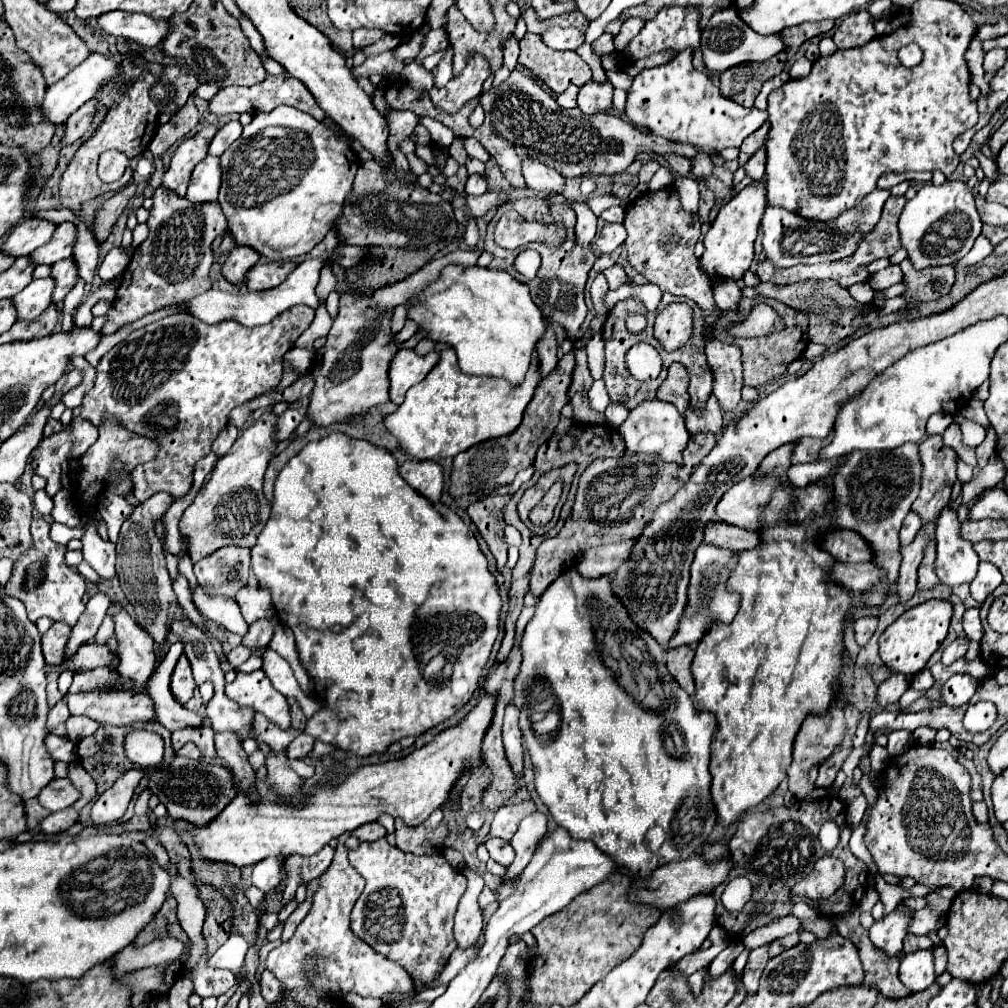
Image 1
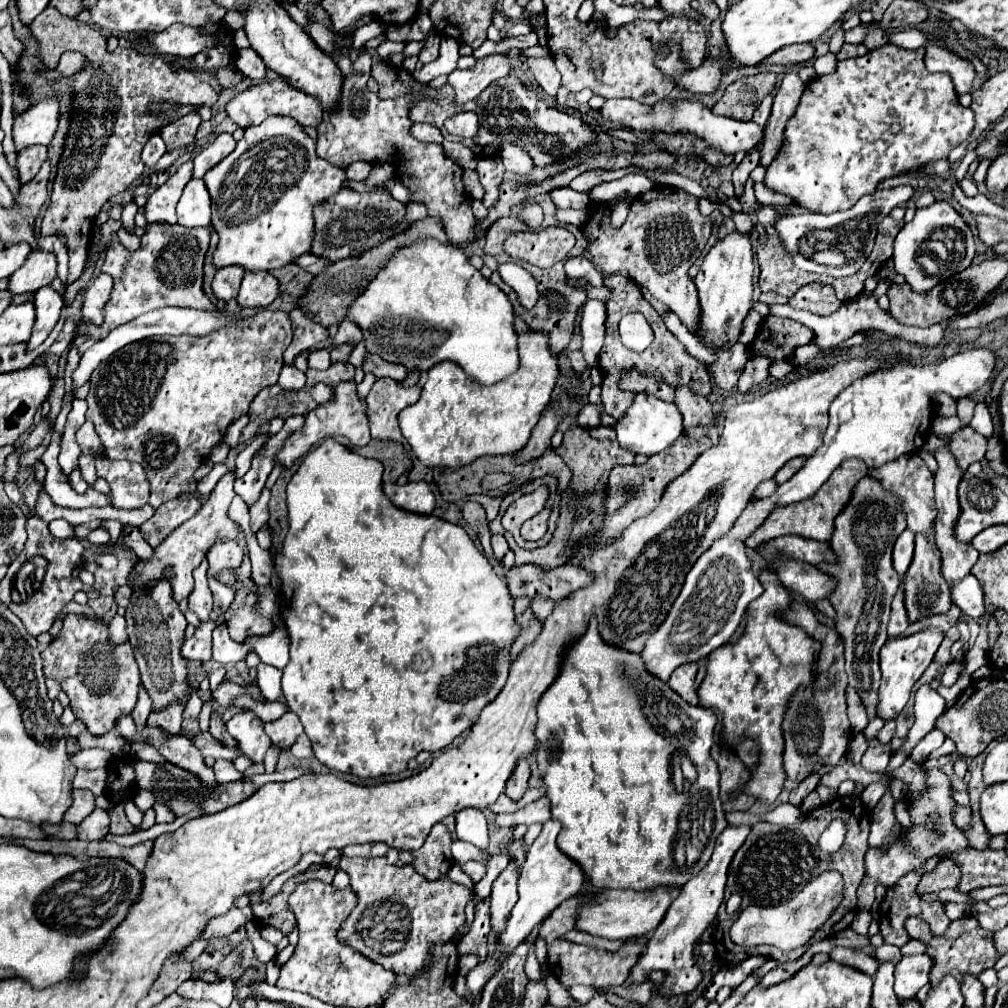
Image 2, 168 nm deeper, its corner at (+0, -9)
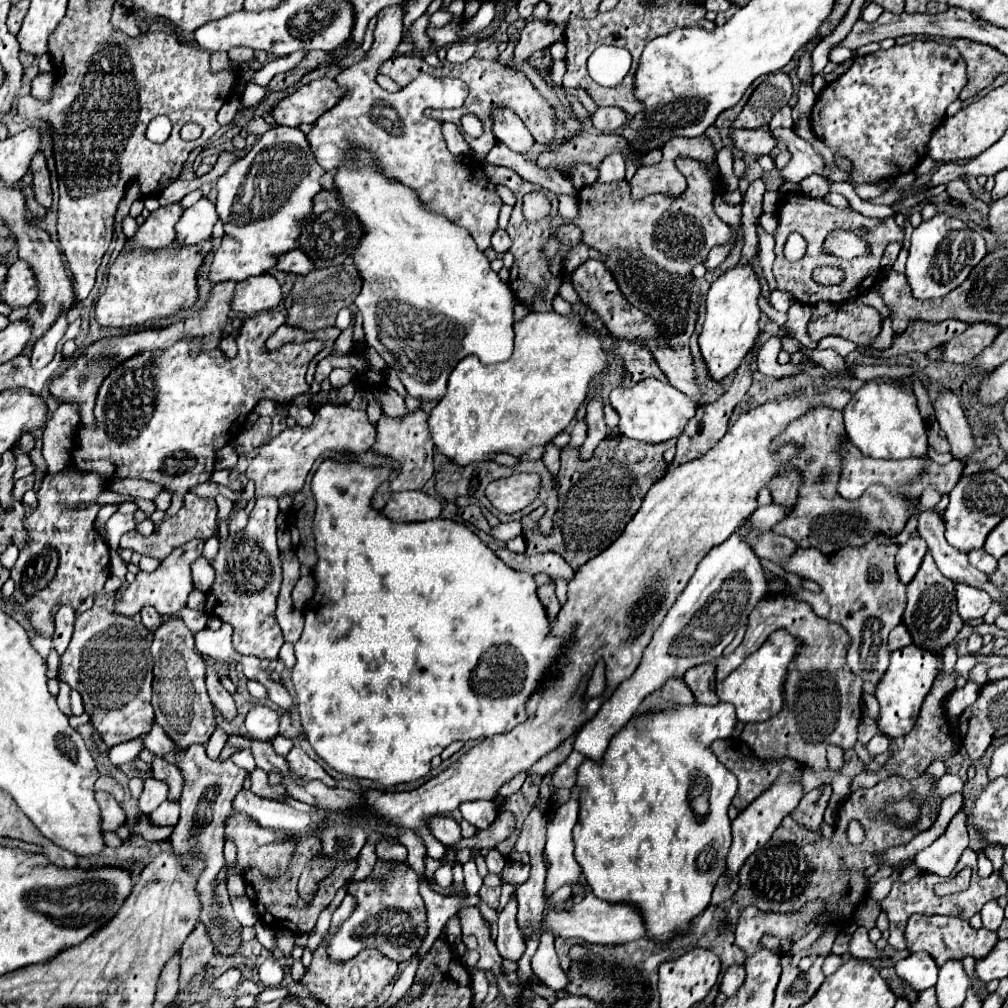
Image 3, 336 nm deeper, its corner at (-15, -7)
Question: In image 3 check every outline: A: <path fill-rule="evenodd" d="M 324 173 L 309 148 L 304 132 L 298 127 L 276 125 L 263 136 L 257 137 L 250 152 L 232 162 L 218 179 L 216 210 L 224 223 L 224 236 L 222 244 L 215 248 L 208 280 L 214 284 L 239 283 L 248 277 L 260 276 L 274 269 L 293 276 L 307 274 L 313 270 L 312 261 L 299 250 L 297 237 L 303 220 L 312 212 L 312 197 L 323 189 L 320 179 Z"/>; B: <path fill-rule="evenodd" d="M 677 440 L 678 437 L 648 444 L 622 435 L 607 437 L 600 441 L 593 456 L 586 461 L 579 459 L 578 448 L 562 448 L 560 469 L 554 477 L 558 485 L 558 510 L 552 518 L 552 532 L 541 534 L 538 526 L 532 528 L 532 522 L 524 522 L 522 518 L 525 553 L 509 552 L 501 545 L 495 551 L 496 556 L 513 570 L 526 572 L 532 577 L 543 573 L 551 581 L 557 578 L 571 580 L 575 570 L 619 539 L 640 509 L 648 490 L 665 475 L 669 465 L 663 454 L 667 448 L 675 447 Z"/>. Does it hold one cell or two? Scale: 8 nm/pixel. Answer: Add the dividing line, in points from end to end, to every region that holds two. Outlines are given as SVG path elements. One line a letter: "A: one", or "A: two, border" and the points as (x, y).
A: two, border (297, 247), (283, 251), (275, 259), (275, 268)
B: two, border (524, 553), (554, 551), (574, 570)

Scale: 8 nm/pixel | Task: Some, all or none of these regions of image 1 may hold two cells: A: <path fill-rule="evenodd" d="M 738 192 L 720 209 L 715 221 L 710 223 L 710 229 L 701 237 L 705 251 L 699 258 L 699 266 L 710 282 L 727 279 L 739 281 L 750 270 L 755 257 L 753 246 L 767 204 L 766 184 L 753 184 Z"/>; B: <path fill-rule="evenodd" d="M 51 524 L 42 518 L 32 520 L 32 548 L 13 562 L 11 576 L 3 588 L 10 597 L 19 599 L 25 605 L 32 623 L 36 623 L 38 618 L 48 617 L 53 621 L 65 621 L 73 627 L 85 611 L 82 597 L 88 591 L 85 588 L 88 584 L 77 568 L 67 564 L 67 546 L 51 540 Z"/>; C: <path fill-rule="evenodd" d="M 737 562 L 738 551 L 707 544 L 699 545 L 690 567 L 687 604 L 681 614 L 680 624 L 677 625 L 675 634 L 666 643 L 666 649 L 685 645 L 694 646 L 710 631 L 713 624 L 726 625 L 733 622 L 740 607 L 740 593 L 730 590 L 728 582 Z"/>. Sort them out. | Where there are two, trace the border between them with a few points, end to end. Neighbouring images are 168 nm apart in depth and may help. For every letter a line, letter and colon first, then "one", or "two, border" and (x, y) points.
A: one
B: one
C: one

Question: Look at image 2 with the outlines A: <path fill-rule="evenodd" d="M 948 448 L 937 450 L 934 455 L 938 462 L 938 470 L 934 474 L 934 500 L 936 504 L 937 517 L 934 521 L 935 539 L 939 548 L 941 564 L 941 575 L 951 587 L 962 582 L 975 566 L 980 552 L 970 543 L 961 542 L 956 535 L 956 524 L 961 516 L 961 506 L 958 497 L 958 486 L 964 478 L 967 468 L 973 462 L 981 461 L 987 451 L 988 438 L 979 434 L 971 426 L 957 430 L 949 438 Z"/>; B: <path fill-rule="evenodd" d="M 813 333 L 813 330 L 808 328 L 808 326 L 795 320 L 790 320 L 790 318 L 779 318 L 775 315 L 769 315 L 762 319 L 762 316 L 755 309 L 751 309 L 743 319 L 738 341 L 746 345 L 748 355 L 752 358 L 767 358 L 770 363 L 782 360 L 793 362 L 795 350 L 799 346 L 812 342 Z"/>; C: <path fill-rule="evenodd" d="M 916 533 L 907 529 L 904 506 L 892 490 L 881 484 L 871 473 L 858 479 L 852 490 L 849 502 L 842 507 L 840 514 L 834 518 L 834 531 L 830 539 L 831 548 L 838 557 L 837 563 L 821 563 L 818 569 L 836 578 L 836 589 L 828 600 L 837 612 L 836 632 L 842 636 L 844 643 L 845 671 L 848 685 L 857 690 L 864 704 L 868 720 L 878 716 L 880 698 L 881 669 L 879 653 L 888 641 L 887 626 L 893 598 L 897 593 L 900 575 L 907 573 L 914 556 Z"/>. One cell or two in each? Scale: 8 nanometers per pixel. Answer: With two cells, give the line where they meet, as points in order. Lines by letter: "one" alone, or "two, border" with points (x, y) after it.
A: two, border (948, 448), (947, 451), (964, 474)
B: two, border (762, 319), (759, 323), (759, 329), (747, 345)
C: two, border (906, 529), (896, 538), (891, 555), (892, 565), (900, 574)

